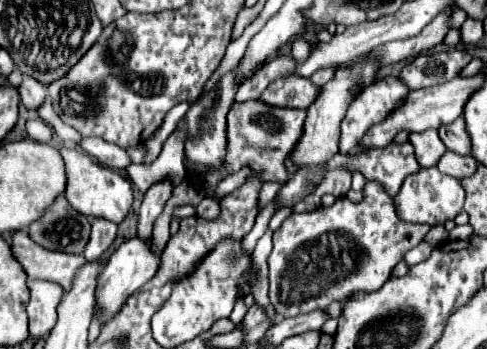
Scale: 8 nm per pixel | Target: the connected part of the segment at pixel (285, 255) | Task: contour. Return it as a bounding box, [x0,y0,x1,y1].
[267,183,431,317]

